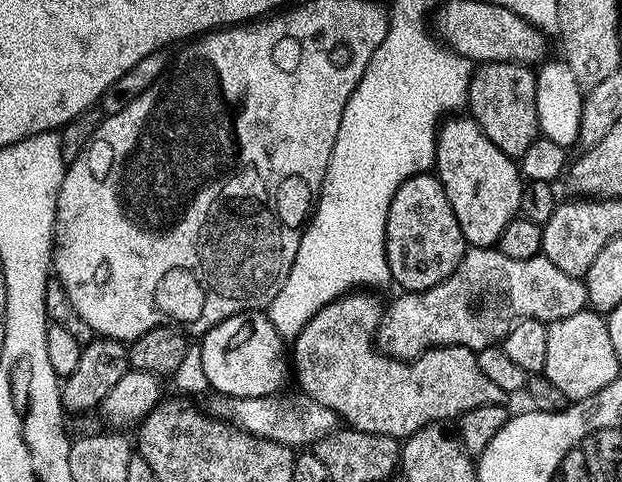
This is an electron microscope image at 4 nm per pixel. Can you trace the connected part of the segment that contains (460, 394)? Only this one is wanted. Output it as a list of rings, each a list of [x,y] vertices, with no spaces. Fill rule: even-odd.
[[[352,291],[331,301],[293,338],[289,357],[293,362],[293,377],[299,380],[298,388],[317,403],[333,410],[336,418],[343,417],[350,428],[362,433],[380,433],[406,439],[421,427],[436,423],[447,423],[457,419],[473,407],[502,405],[505,395],[477,367],[476,350],[460,345],[441,345],[429,349],[414,361],[399,361],[379,352],[375,344],[375,330],[383,318],[384,302],[379,302],[371,291]]]

